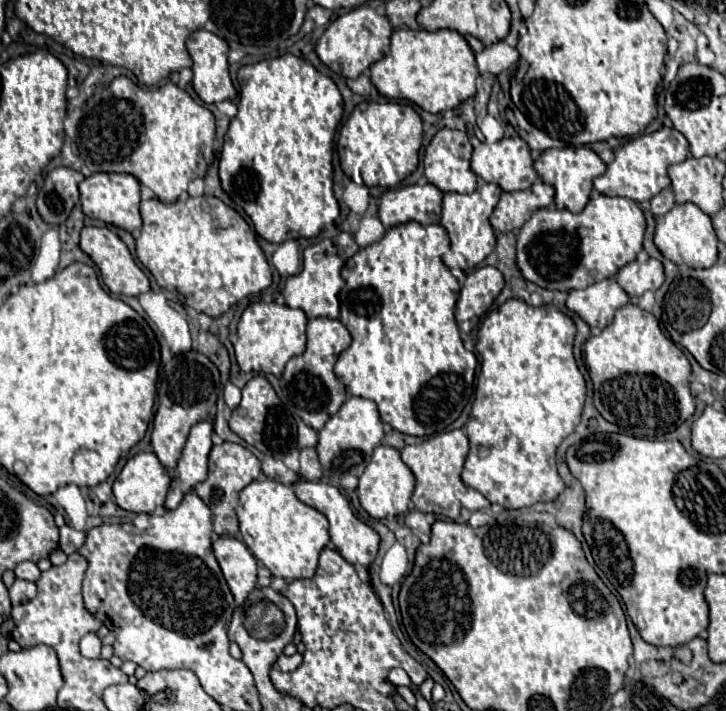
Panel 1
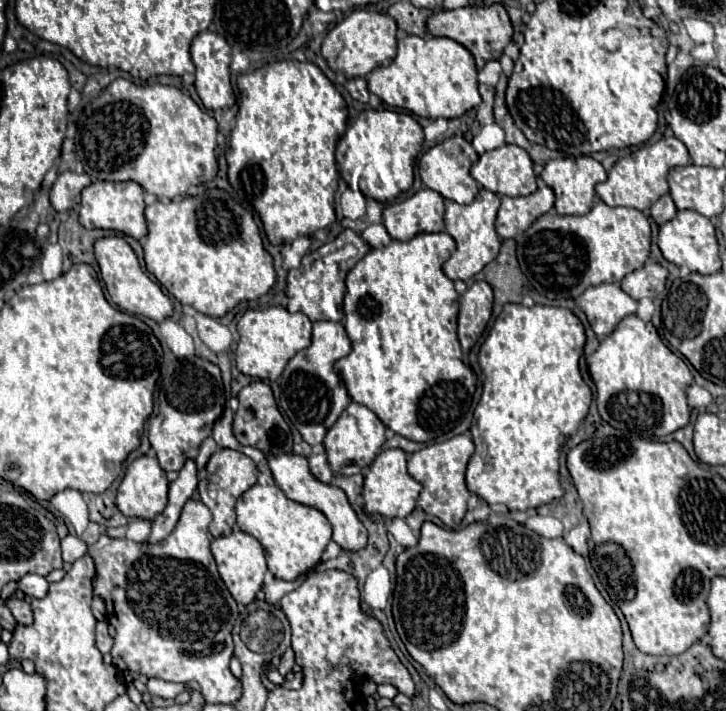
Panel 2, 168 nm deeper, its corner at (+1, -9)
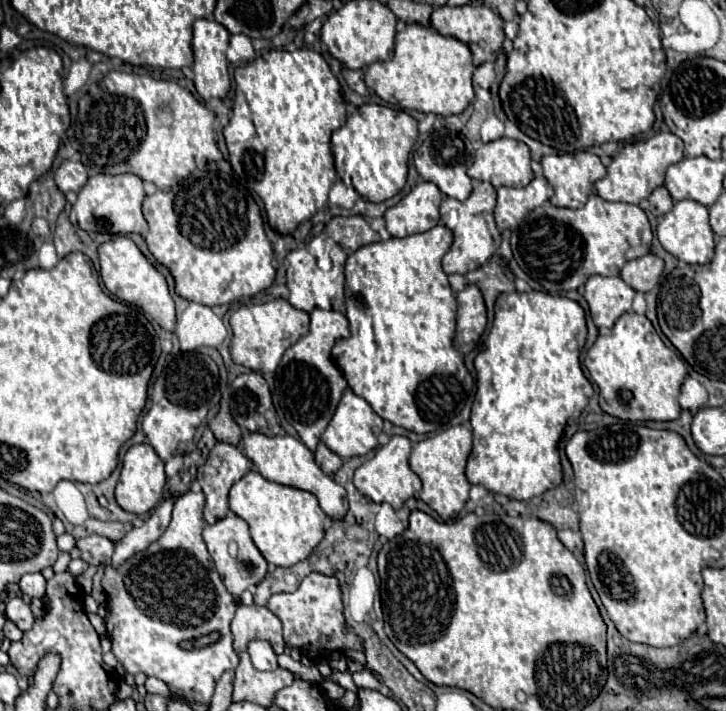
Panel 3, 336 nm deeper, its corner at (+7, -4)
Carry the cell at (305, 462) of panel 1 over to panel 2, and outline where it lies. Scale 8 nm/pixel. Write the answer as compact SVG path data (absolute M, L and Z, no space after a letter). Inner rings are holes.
M313 454L313 456L309 456L307 460L309 460L309 470L311 470L311 474L313 474L317 480L321 480L321 482L325 482L325 484L331 482L333 474L331 474L331 468L327 466L325 454Z

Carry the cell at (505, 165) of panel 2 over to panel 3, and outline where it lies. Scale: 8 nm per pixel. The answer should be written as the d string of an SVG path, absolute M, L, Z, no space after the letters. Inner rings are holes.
M501 137L477 149L467 175L499 187L525 187L533 179L529 147L523 141Z

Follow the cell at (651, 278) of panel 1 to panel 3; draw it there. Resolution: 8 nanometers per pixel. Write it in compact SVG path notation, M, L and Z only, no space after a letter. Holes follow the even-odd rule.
M647 253L639 259L633 259L629 261L623 269L621 269L621 279L627 283L627 285L633 285L635 291L651 291L657 281L659 281L659 275L663 273L663 259L653 255L653 253Z

